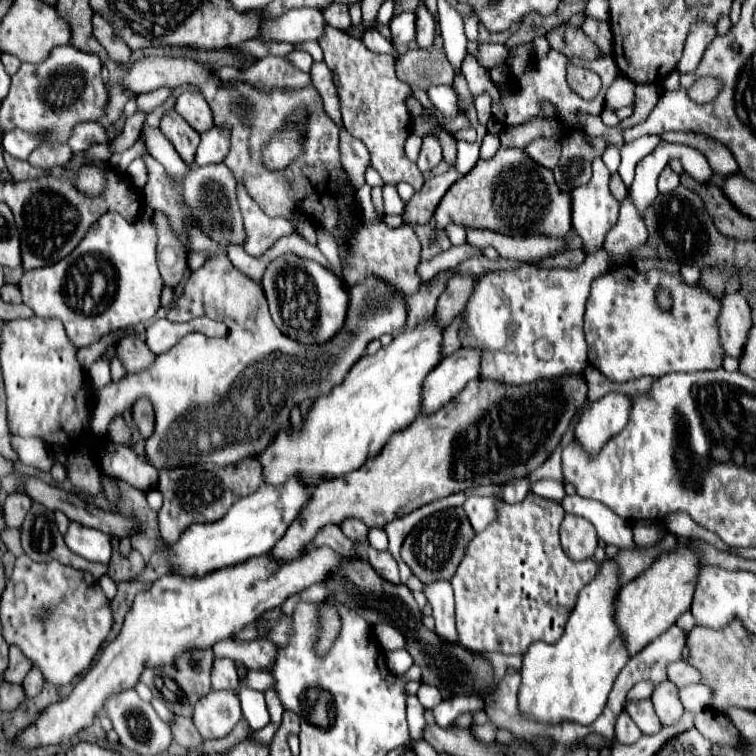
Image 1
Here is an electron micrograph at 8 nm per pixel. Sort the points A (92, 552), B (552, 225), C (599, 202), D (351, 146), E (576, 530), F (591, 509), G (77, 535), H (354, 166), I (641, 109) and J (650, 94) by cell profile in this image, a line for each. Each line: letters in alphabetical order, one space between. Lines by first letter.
A G
B
C
D H
E
F
I J

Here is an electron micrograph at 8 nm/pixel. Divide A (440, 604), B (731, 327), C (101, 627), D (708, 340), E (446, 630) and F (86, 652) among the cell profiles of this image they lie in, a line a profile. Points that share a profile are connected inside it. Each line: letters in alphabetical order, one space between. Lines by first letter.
A E
B
C F
D

